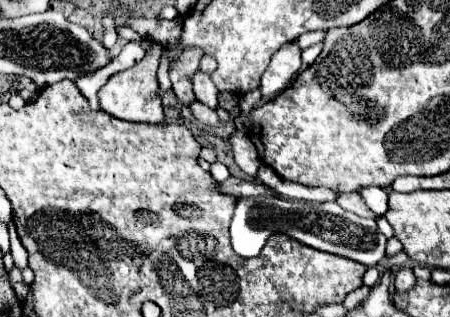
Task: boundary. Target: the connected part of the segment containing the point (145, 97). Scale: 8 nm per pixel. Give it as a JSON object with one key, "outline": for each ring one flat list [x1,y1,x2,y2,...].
{"outline":[[151,42,151,48,147,50,145,58,139,64,119,74,113,74,97,94,101,110,129,122,145,122,145,124,163,122,165,116,163,116,163,104,161,104,159,84,157,84,157,68,159,68,161,52,163,52,163,46,157,42]]}

